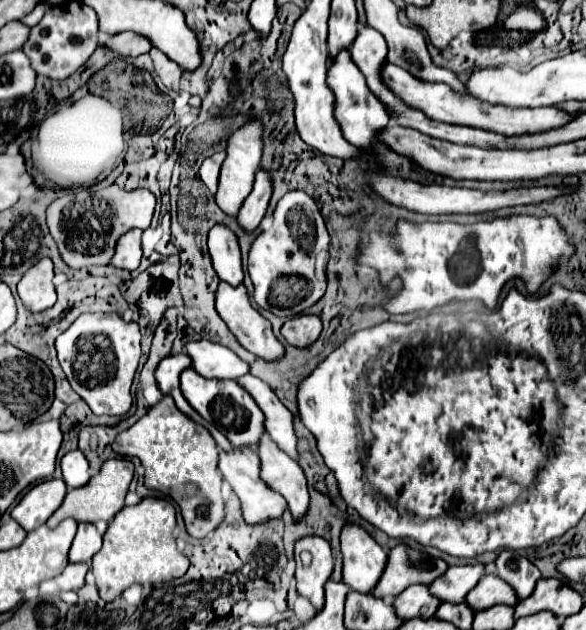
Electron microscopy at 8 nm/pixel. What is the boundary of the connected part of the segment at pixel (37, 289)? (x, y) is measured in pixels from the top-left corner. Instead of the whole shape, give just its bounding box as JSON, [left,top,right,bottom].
[18,258,56,312]

